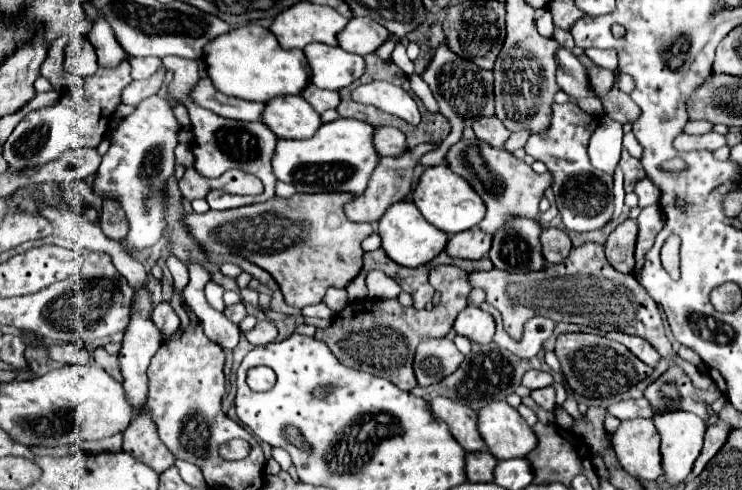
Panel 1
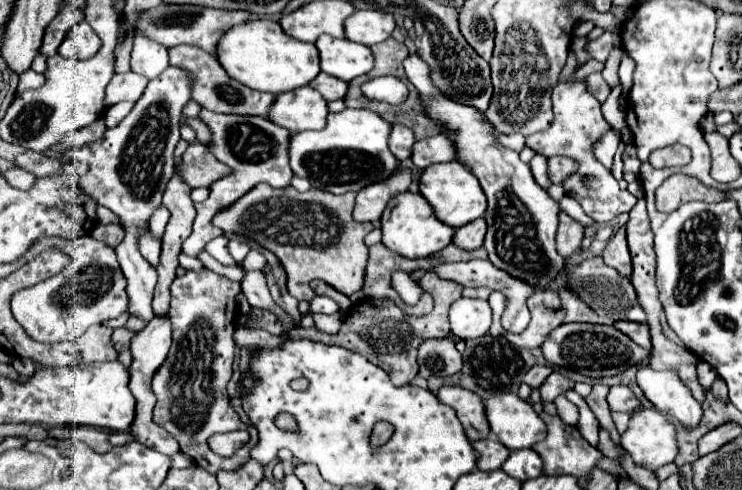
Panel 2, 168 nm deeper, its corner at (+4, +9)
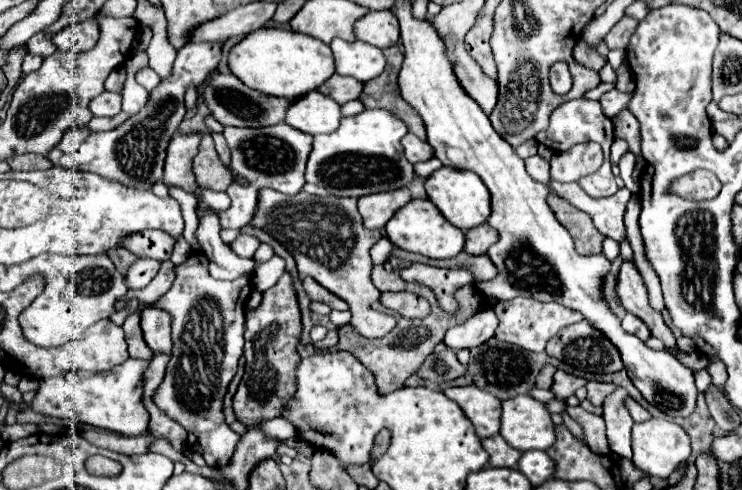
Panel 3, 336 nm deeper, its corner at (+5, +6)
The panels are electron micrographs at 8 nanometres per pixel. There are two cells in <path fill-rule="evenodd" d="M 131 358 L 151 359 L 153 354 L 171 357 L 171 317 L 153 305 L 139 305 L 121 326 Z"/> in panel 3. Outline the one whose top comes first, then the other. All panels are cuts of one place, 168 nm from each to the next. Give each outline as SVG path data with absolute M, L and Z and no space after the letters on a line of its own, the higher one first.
M139 305L136 310L127 316L121 326L125 333L128 355L131 358L151 359L153 356L153 352L150 351L143 338L141 328L141 315L145 308L147 308L147 305Z
M147 305L141 315L143 338L153 354L171 357L173 342L171 338L171 317L164 310Z

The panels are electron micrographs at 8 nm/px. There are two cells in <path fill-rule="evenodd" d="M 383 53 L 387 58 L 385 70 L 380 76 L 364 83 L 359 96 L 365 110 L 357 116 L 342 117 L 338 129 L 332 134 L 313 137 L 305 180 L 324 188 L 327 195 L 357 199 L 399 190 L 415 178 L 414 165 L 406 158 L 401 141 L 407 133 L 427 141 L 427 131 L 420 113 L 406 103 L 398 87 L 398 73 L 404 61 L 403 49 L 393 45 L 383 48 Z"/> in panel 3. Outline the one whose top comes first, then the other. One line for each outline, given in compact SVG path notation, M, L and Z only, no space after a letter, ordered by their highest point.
M398 45L383 48L387 64L380 76L364 83L359 99L365 109L386 109L408 126L409 133L427 141L427 131L420 113L402 98L398 87L398 73L404 61L403 49Z
M365 109L357 116L342 117L335 132L313 137L312 153L309 153L305 168L305 180L324 188L327 195L355 199L407 187L415 178L414 165L406 158L401 143L407 133L409 130L405 122L386 109Z

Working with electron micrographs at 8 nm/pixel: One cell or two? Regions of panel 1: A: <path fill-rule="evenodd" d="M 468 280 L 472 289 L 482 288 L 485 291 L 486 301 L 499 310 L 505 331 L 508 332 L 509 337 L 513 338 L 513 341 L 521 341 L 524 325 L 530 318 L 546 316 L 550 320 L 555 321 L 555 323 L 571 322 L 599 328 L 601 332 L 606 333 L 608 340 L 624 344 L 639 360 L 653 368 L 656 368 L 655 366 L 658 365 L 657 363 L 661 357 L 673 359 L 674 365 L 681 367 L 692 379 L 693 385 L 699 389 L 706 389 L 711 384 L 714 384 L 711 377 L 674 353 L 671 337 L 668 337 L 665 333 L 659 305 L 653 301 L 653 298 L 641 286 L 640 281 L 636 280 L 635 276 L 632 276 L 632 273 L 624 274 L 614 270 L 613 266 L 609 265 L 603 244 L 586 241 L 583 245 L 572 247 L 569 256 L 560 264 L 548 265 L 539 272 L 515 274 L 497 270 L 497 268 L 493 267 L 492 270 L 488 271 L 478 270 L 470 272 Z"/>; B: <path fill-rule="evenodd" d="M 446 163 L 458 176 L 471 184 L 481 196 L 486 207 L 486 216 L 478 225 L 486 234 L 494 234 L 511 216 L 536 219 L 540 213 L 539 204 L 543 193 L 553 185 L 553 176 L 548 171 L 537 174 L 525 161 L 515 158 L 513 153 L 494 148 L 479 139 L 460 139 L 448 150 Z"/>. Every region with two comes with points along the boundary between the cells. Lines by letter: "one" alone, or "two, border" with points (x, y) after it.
A: two, border (606, 333), (613, 330), (643, 337), (662, 356)
B: one

